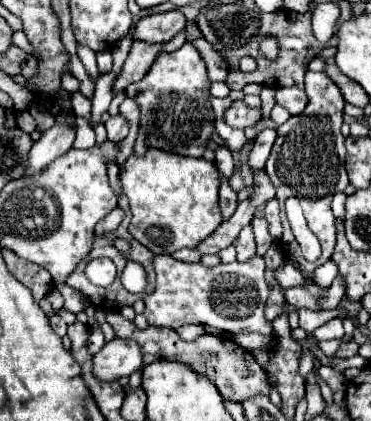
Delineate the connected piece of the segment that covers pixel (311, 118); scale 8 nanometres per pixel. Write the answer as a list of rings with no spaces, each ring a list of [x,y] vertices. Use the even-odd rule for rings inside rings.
[[[307,72],[305,74],[305,94],[309,98],[305,110],[297,116],[291,116],[285,124],[281,124],[277,128],[277,142],[271,150],[265,170],[277,188],[277,200],[279,200],[281,208],[289,196],[303,198],[307,224],[309,224],[311,232],[321,242],[321,248],[323,248],[321,258],[315,262],[307,262],[305,258],[299,256],[299,244],[295,242],[289,222],[283,218],[281,248],[299,260],[301,272],[309,284],[307,288],[289,288],[285,292],[285,300],[297,310],[299,308],[317,310],[317,298],[321,294],[321,286],[313,284],[313,280],[307,274],[331,258],[331,250],[335,246],[335,216],[331,210],[331,198],[335,192],[345,190],[345,186],[349,184],[347,172],[345,172],[345,144],[343,144],[343,134],[341,134],[345,100],[343,100],[339,88],[323,72]]]

